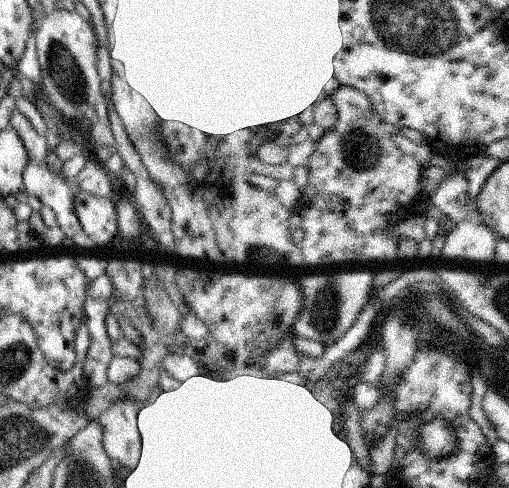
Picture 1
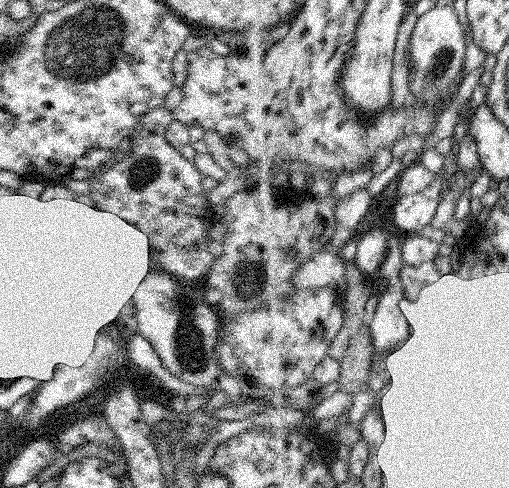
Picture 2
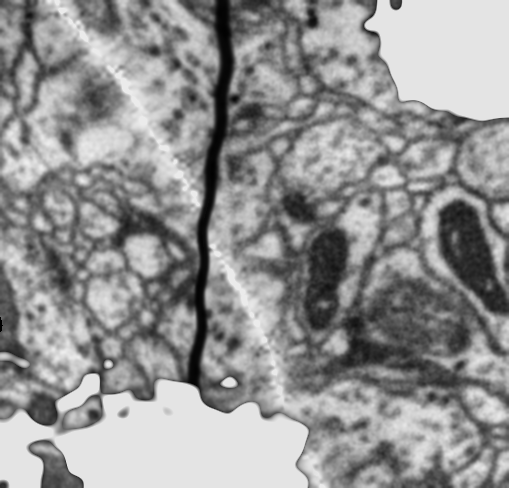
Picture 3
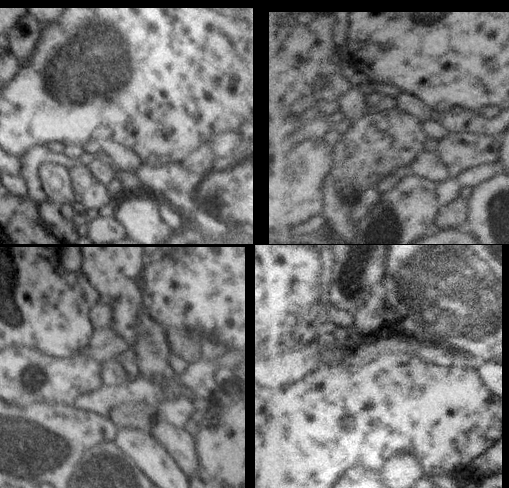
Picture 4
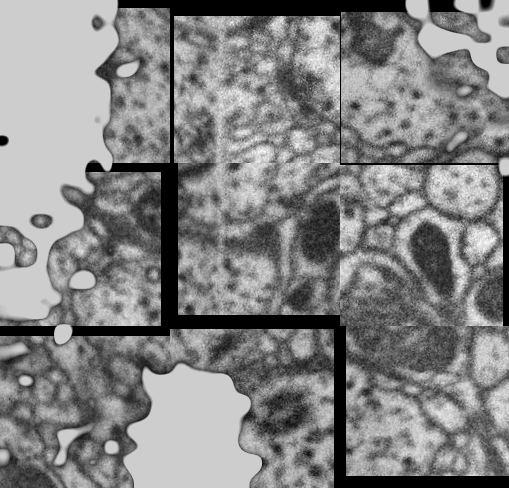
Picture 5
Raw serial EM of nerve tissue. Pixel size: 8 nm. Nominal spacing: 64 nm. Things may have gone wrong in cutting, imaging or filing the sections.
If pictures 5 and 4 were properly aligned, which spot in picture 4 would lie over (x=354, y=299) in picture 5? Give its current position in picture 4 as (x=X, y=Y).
(x=416, y=262)

